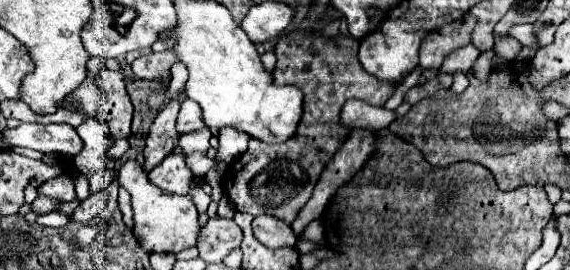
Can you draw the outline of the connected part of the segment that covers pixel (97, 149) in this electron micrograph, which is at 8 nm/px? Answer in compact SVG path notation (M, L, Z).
M88 118L82 126L78 126L78 136L84 140L84 150L74 158L74 164L88 178L106 168L106 150L110 146L108 126L104 122L96 122L96 118Z

